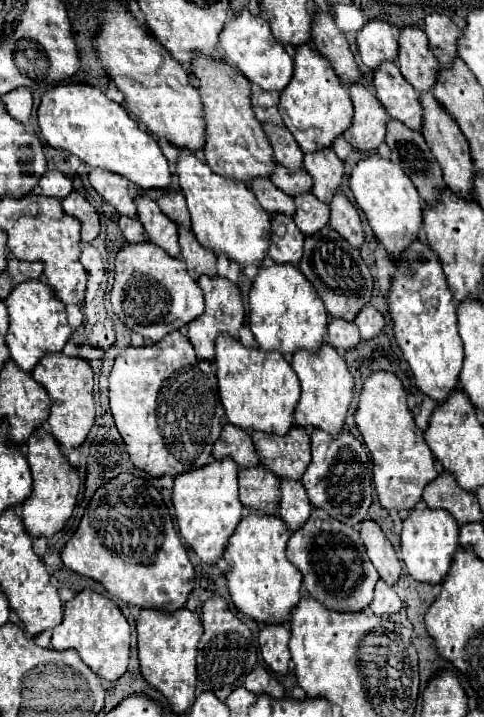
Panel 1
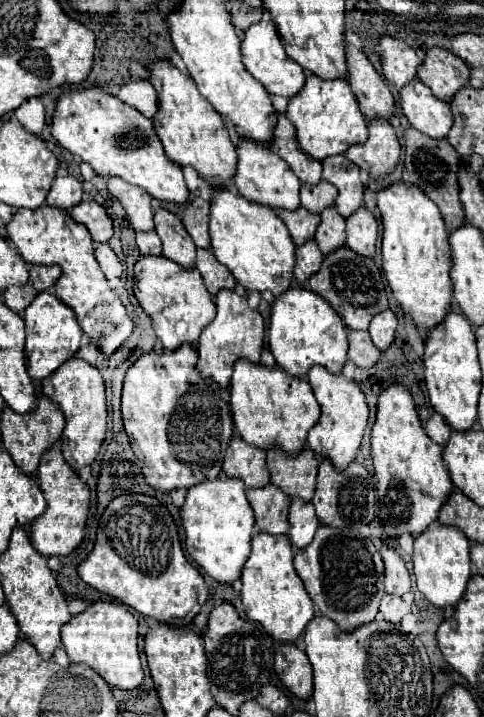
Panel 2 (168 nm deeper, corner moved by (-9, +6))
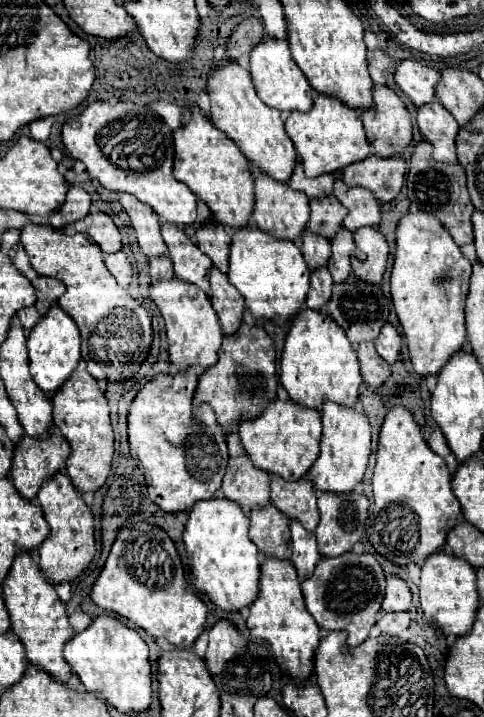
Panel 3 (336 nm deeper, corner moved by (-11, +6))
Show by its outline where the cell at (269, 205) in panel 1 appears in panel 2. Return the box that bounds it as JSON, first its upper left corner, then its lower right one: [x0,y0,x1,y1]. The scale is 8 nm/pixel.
[276,207,318,245]

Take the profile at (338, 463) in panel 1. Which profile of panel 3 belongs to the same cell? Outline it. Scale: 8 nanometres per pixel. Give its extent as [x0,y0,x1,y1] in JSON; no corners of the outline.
[314,485,370,555]

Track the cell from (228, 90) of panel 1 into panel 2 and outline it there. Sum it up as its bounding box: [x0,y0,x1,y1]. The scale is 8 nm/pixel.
[234,139,300,211]

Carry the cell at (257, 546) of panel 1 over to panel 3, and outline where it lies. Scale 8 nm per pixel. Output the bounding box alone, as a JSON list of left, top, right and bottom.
[246,557,320,681]

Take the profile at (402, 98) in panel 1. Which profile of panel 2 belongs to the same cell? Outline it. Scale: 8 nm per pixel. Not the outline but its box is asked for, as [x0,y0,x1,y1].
[400,81,454,139]

